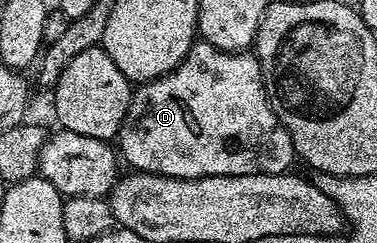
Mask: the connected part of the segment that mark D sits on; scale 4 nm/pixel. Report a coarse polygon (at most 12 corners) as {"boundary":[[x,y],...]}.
{"boundary":[[195,41],[141,83],[127,167],[169,178],[296,162],[257,57]]}

